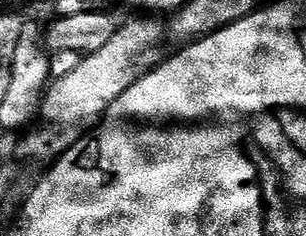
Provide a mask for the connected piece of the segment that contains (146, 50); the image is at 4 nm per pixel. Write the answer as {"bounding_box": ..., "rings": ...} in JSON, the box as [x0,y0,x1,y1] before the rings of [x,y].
{"bounding_box":[18,17,167,164],"rings":[[[158,17],[138,18],[142,19],[123,22],[104,49],[96,49],[96,53],[82,56],[74,72],[53,80],[47,86],[40,108],[42,124],[35,131],[27,130],[22,136],[27,135],[18,147],[24,158],[46,164],[59,159],[69,147],[79,143],[101,124],[112,104],[134,82],[163,62],[164,55],[158,50],[162,42],[167,42],[167,24],[161,23]]]}

